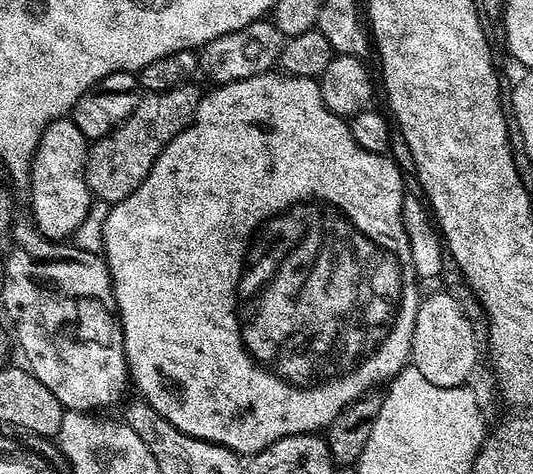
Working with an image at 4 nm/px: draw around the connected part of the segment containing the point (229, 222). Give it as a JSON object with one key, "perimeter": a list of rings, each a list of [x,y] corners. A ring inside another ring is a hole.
{"perimeter":[[[266,73],[232,83],[224,83],[211,90],[213,91],[208,90],[204,94],[192,123],[180,135],[173,137],[173,141],[169,141],[169,145],[165,145],[162,153],[155,158],[155,164],[149,169],[149,177],[145,177],[145,181],[141,181],[141,185],[136,191],[129,193],[129,197],[125,197],[120,203],[111,207],[109,217],[105,221],[102,254],[105,256],[107,269],[111,273],[111,289],[115,293],[115,310],[119,317],[119,323],[123,327],[123,348],[127,358],[129,379],[133,387],[140,391],[138,394],[181,433],[203,439],[205,442],[218,443],[240,457],[250,457],[263,451],[269,445],[273,445],[273,441],[281,441],[281,437],[322,432],[351,403],[355,403],[364,395],[374,392],[378,383],[380,385],[386,384],[394,379],[395,374],[408,366],[411,357],[411,342],[413,341],[413,325],[417,321],[421,290],[419,291],[418,285],[420,286],[420,284],[417,282],[417,276],[413,269],[408,237],[401,217],[401,205],[405,194],[405,188],[403,188],[404,172],[400,171],[387,155],[369,153],[365,149],[361,149],[361,145],[357,145],[357,141],[353,141],[353,133],[348,120],[329,113],[329,109],[325,109],[325,101],[321,101],[321,89],[316,80],[282,73]],[[311,200],[318,201],[320,204],[342,213],[362,235],[369,237],[369,241],[373,241],[398,259],[399,271],[403,274],[403,294],[399,297],[399,309],[395,313],[394,323],[384,335],[382,343],[374,348],[366,358],[356,362],[350,369],[344,370],[334,377],[316,382],[314,385],[296,385],[288,383],[286,379],[282,379],[274,371],[268,371],[266,367],[251,358],[239,332],[241,315],[237,310],[237,300],[240,298],[239,278],[245,270],[245,260],[249,255],[247,246],[250,245],[251,238],[253,238],[253,243],[257,232],[268,219],[274,219],[276,215],[286,211],[289,207]]]}

